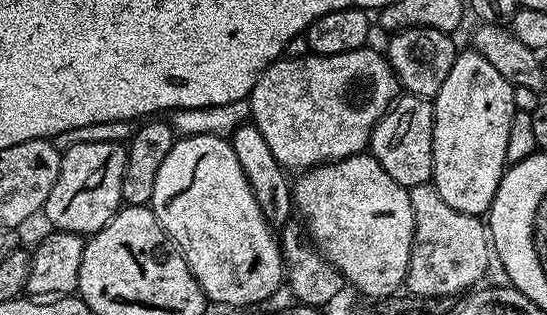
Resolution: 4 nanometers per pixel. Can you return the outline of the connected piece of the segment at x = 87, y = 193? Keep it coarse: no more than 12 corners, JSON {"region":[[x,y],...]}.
{"region":[[126,146],[62,152],[43,210],[54,230],[92,235],[123,205]]}

